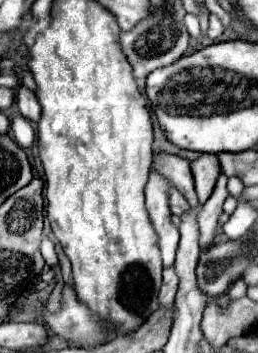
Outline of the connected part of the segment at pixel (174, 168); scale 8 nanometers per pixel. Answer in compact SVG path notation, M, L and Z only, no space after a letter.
M157 154L153 158L153 166L187 198L191 208L199 208L195 186L193 186L193 176L189 170L189 160L183 160L179 156L171 154Z

